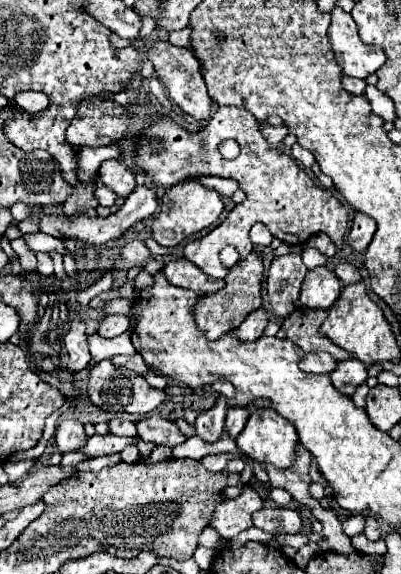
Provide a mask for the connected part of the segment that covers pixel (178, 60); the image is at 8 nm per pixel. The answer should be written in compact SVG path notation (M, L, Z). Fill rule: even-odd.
M155 42L149 52L147 52L149 60L153 62L155 66L155 74L157 74L157 80L167 88L171 100L189 116L197 118L197 120L205 120L209 118L211 114L211 98L207 94L207 88L205 88L205 82L203 82L203 76L199 72L199 62L197 58L193 56L193 52L189 48L177 48L169 42Z

